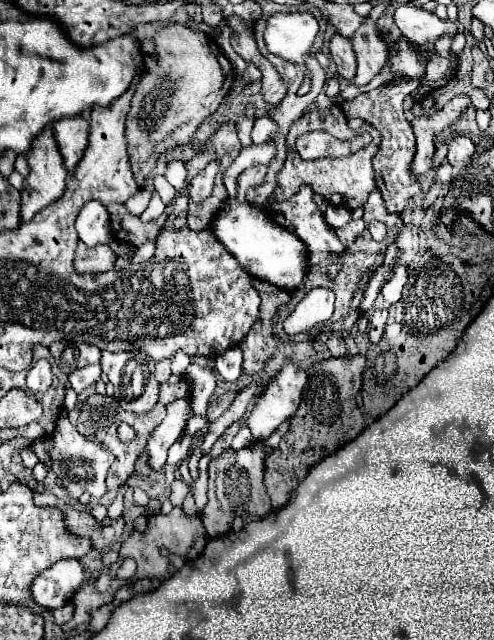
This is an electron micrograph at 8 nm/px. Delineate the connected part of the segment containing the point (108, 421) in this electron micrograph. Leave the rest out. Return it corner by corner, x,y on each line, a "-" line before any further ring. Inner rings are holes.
92,394
92,396
86,398
86,402
84,402
82,410
80,410
78,426
76,426
76,428
78,428
78,432
82,432
82,436
86,436
88,440
94,440
96,444
102,444
102,446
104,446
106,450
110,450
114,456
136,456
136,454
140,454
140,452
144,452
146,440
148,440
152,428
158,424
158,420
160,420
164,414
166,414
166,408
160,406
160,404
158,404
152,412
148,412
148,414
134,414
134,412
126,412
126,410
120,410
120,408
116,408
114,412
110,412
110,396
-
138,420
140,420
142,428
146,428
146,430
138,430
-
122,422
130,424
130,426
136,430
136,438
134,438
130,444
124,444
124,442
120,442
120,438
118,438
116,428
118,428

